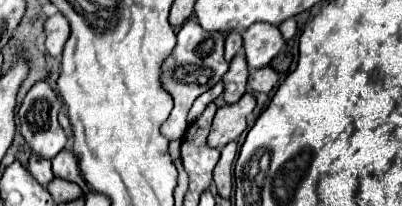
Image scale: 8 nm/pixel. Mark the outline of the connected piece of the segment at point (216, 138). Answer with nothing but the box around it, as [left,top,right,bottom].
[208,92,256,148]

